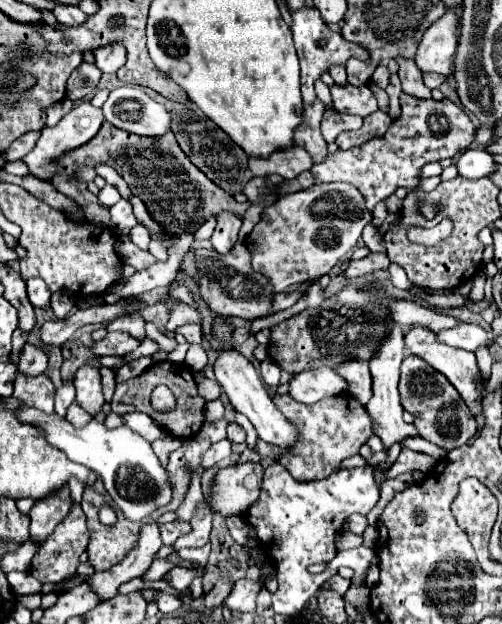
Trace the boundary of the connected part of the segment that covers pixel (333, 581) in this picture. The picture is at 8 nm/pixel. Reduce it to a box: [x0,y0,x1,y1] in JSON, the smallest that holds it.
[321,575,350,595]

